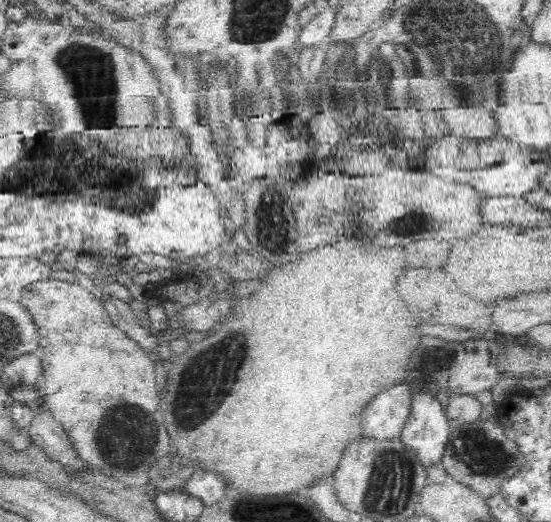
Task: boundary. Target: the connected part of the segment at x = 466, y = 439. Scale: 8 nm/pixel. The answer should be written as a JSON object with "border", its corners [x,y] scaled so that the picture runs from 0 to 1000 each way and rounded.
{"border":[[[869,803],[817,824],[802,891],[815,918],[840,925],[880,954],[906,948],[917,921],[935,914],[956,887],[953,868],[935,843],[920,837],[906,803]]]}

